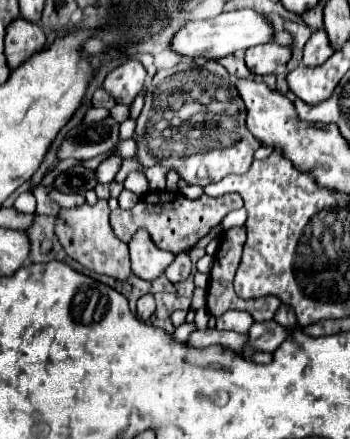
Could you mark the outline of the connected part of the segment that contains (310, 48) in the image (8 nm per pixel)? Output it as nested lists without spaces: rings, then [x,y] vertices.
[[[324,29],[314,31],[312,37],[308,39],[308,43],[304,45],[304,65],[306,65],[306,67],[322,65],[332,53],[334,53],[334,51],[332,51],[332,47],[330,47],[330,43],[328,43],[326,31],[324,31]]]

